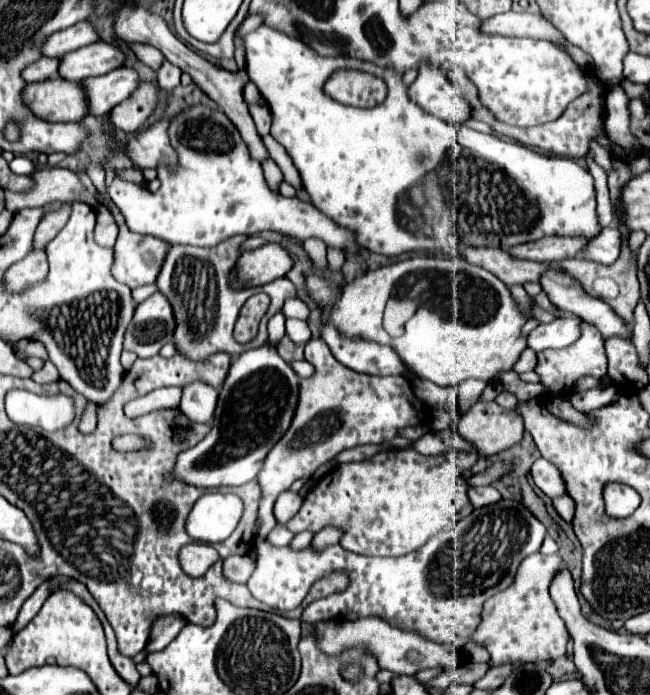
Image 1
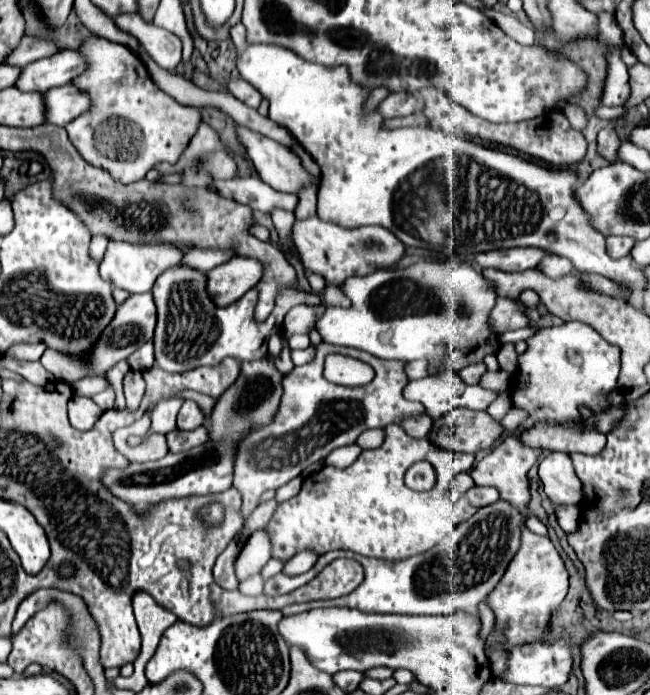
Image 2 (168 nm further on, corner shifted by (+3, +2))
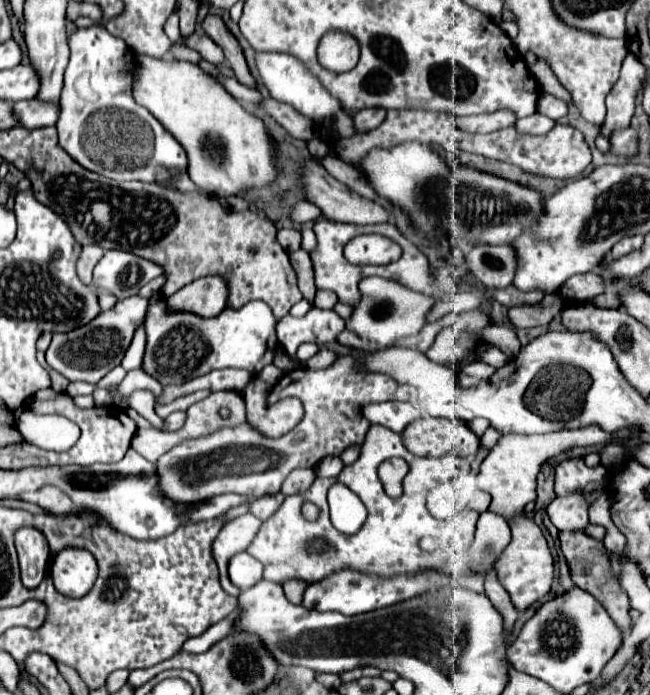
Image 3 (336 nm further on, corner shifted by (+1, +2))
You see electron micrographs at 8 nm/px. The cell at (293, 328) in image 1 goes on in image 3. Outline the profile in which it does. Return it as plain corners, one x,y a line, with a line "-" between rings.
302,343
300,347
298,347
298,351
296,351
296,357
298,357
298,361
306,361
306,359
310,359
316,351
318,351
320,347
316,345
316,343

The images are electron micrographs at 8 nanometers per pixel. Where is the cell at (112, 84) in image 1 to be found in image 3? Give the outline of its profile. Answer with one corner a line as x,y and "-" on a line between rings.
30,99
30,101
18,101
14,103
14,113
20,119
20,125
26,129
38,129
56,125
60,105
42,101
42,99

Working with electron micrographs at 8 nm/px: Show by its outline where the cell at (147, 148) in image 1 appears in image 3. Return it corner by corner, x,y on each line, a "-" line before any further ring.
88,27
78,29
68,39
70,45
70,63
64,73
64,87
60,97
60,119
56,123
58,137
62,149
70,153
82,167
94,171
102,177
110,177
112,181
156,181
166,183
170,175
186,171
188,157
184,147
164,129
164,125
142,105
134,101
132,93
96,93
96,89
134,89
134,69
136,55
128,49
128,45
110,35
104,27

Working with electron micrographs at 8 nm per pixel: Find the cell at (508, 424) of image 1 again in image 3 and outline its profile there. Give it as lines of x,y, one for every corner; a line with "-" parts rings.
418,419
406,427
402,437
408,451
418,457
442,457
448,453
472,457
480,447
480,437
468,427
468,423
452,419

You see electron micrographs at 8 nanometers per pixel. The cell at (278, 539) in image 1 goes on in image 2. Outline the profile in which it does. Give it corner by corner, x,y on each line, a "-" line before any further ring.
260,529
252,533
252,537
244,543
236,557
236,577
238,581
244,581
256,573
262,571
262,567
270,559
270,545
268,545
268,535

